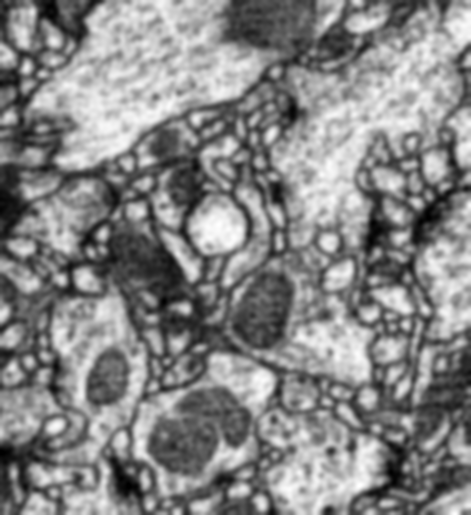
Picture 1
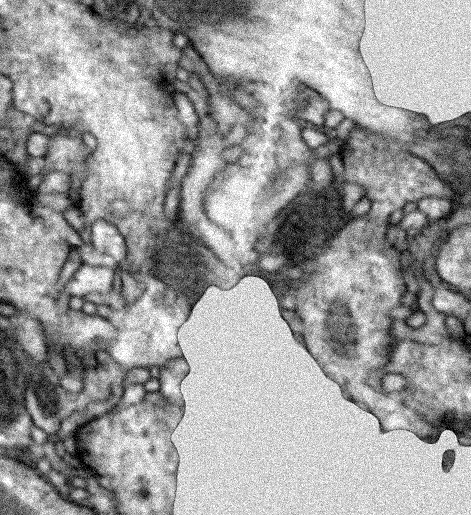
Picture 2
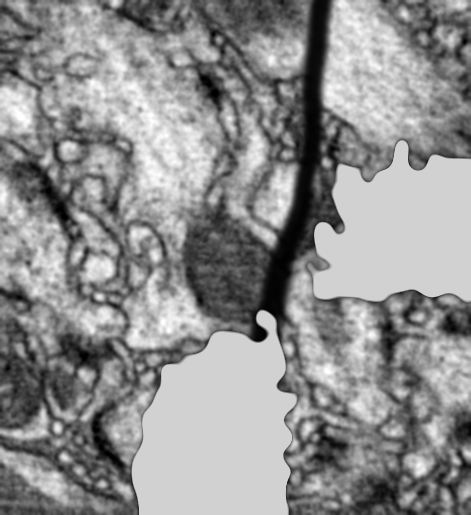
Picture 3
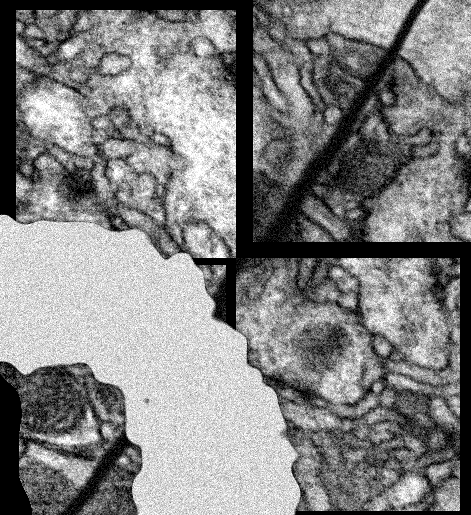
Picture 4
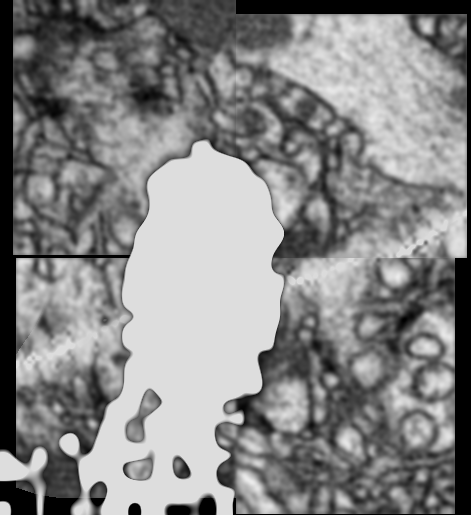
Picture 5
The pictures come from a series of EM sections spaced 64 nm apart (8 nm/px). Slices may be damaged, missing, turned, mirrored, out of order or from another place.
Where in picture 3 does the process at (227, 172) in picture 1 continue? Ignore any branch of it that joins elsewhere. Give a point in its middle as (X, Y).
(286, 112)

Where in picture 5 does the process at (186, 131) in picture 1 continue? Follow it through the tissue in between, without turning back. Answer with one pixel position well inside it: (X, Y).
(301, 105)

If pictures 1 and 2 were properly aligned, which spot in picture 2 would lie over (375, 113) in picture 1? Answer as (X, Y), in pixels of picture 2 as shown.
(79, 78)

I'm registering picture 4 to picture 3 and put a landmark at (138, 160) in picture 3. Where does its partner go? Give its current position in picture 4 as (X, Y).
(180, 154)

